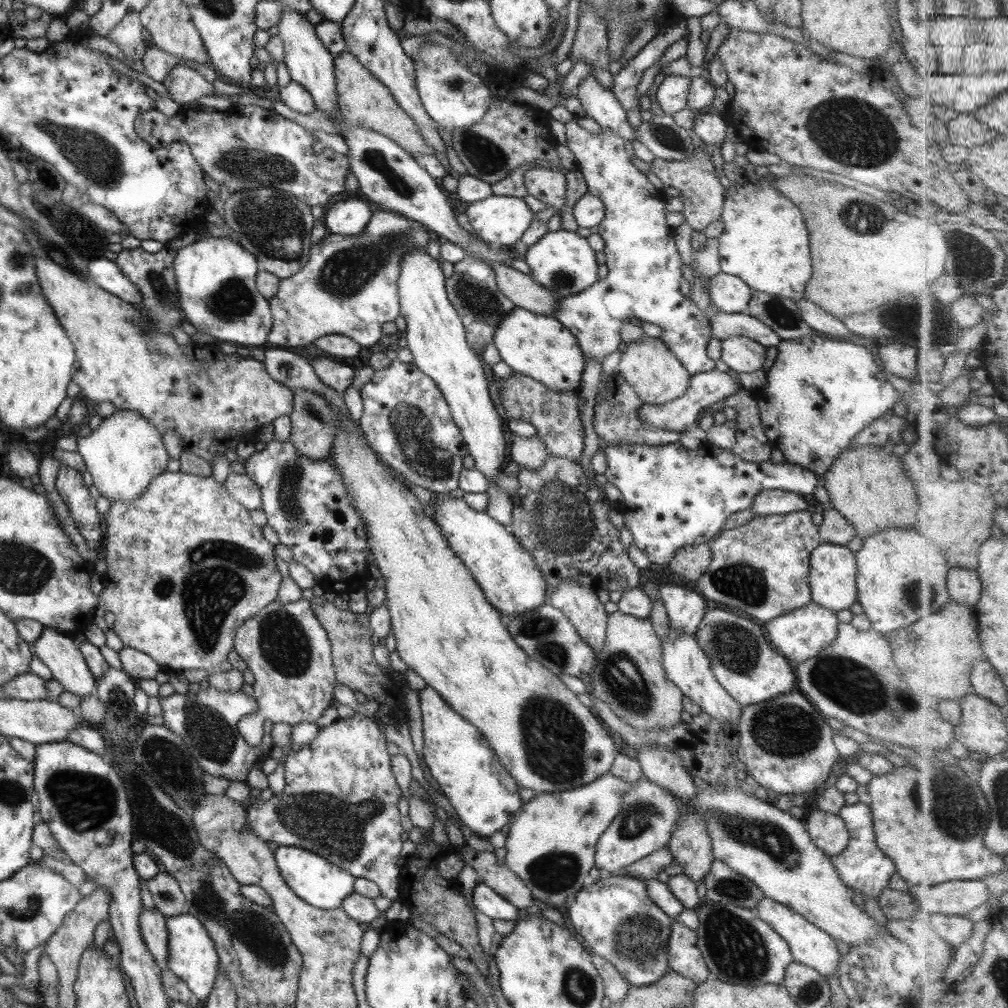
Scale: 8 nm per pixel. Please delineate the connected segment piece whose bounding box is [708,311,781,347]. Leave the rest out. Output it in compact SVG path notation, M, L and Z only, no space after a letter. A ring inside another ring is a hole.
M719 311L709 314L711 338L722 341L731 336L746 336L764 347L777 346L781 338L770 329L746 313L725 313Z

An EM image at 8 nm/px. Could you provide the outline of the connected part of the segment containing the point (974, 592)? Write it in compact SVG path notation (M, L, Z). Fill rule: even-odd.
M954 568L949 575L950 588L954 601L962 604L978 604L982 598L982 580L978 570L964 570L964 568Z

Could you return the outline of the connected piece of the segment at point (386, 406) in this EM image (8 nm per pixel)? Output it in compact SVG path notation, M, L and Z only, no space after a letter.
M394 359L387 368L372 373L370 380L362 387L361 396L363 398L361 430L367 445L383 462L403 474L406 480L433 493L448 494L459 487L459 478L465 469L462 460L468 454L469 448L460 429L452 420L447 400L432 378L426 376L413 362L406 363Z

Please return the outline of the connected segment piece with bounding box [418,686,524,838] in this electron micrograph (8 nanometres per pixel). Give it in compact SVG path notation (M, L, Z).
M426 686L418 693L426 766L462 822L478 836L490 838L505 824L511 825L516 818L516 813L524 804L519 794L520 786L474 725L460 716L433 688Z

